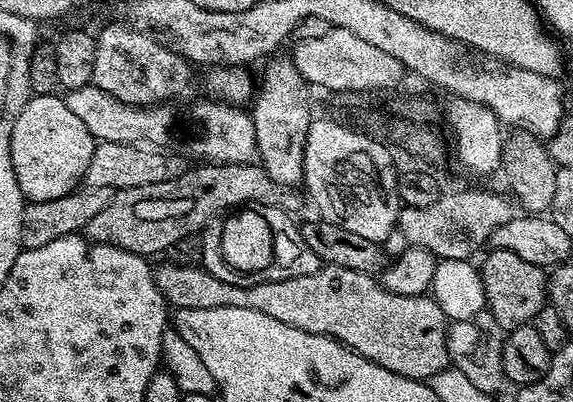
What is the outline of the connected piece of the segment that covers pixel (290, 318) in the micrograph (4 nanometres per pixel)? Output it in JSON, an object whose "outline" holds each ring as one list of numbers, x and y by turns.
{"outline":[[171,260,165,262,165,266,155,267,154,273,156,287,162,292,164,301,169,307,181,310,222,308,223,306,250,308,254,312,274,316,274,320,282,320,282,324,290,324,290,328,333,338,335,342,343,342,348,349,370,360,375,366,381,366,398,376,407,378,431,380,438,372,449,369,446,311,440,307,435,297,428,294,398,296,394,292,386,292,386,288,382,288,379,281,371,274,325,264,321,265,318,272,310,272,310,276,259,282,253,286,235,286,218,280,218,276,204,269,203,265,180,266]]}

